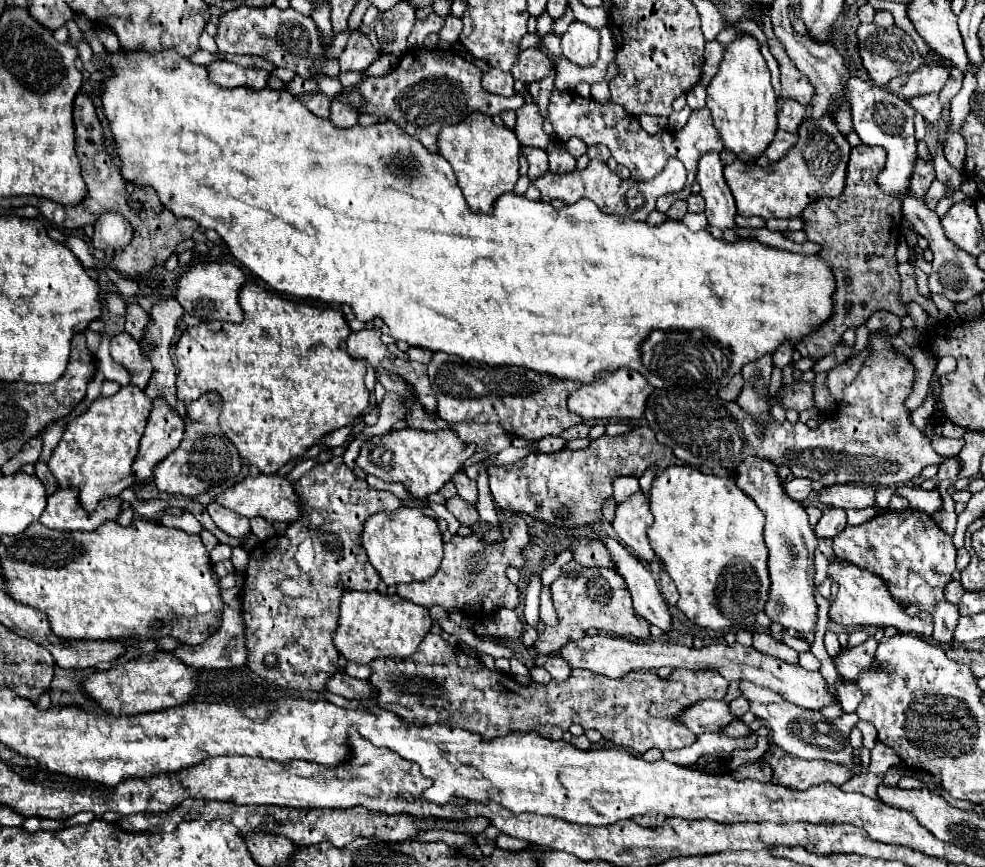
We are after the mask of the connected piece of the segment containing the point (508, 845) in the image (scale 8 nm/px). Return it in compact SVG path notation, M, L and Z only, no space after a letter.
M500 834L500 836L496 838L496 846L498 846L498 848L504 848L504 850L526 850L530 844L528 844L528 842L522 842L520 838L512 838L512 836Z

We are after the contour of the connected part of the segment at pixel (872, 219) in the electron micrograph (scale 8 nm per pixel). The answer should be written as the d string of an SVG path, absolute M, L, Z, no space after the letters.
M854 146L850 152L846 186L840 198L820 198L820 202L812 202L812 206L800 214L806 238L822 248L816 256L830 262L836 278L832 316L796 344L796 350L802 356L818 360L830 354L842 340L846 328L864 324L876 310L896 312L898 316L908 314L906 306L898 302L900 276L896 246L902 228L900 198L882 194L880 186L876 186L876 174L880 174L882 168L884 150L880 150L880 146Z

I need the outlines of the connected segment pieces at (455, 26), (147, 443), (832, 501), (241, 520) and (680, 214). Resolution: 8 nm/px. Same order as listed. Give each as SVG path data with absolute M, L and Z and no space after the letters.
M450 14L450 16L446 16L444 26L442 26L442 30L438 32L438 36L440 36L440 40L456 42L456 40L458 40L458 36L460 36L460 30L462 30L462 20Z
M154 398L154 408L150 412L140 452L134 462L134 476L138 482L152 480L152 468L160 460L164 460L184 436L184 420L172 406L164 402L164 398Z
M836 484L826 488L820 494L820 502L824 506L834 508L870 508L876 506L876 488L874 486L852 486L852 484Z
M212 502L208 504L208 514L212 516L214 524L226 532L228 536L234 536L234 538L244 538L248 532L250 532L250 520L240 516L240 514L234 514L232 510L226 510L222 508L220 504Z
M676 200L676 202L670 206L670 210L666 212L666 216L672 218L672 220L682 220L682 218L686 216L686 202L684 202L684 200Z

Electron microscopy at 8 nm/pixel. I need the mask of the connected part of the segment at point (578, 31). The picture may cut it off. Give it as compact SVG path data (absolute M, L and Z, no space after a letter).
M574 20L562 34L562 54L576 66L592 66L598 60L600 30Z

